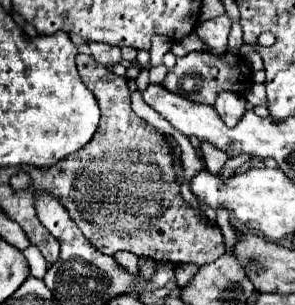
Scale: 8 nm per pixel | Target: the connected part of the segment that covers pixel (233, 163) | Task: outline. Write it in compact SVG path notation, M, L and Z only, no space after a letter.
M239 154L239 156L229 158L229 160L223 164L223 168L221 168L219 176L223 176L223 178L233 176L233 174L235 174L235 170L237 170L239 166L243 166L245 162L249 162L249 160L253 160L253 158L255 158L255 156L251 156L251 154Z

